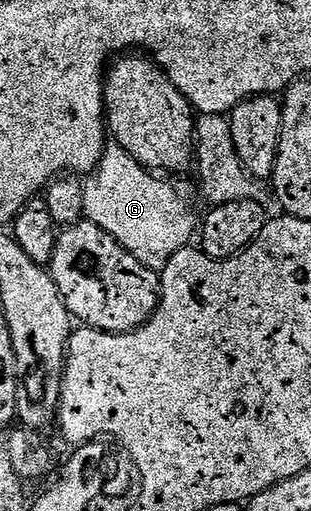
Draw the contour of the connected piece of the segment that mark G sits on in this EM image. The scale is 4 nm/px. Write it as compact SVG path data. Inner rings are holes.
M114 142L108 143L103 149L103 157L99 159L99 164L96 165L91 172L86 173L85 179L83 180L83 214L86 219L90 220L91 223L96 224L101 230L105 230L105 234L112 236L119 245L121 245L126 252L133 254L138 258L141 263L146 264L147 267L156 270L162 269L164 264L169 262L169 258L173 258L173 254L177 254L177 250L188 247L192 243L191 235L196 235L197 232L197 216L191 213L191 208L187 205L187 200L170 184L167 180L162 180L162 175L156 174L154 171L148 170L143 165L138 164L130 154L126 152L119 144Z

